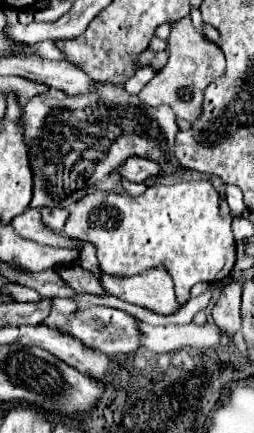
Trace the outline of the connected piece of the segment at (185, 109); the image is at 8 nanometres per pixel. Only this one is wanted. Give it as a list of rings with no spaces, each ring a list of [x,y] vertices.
[[[185,16],[185,20],[177,20],[171,24],[167,52],[167,64],[139,92],[139,100],[147,106],[171,106],[177,112],[177,118],[183,118],[193,124],[203,112],[203,90],[217,78],[225,76],[225,56],[217,44],[209,42],[193,28],[189,16]]]

